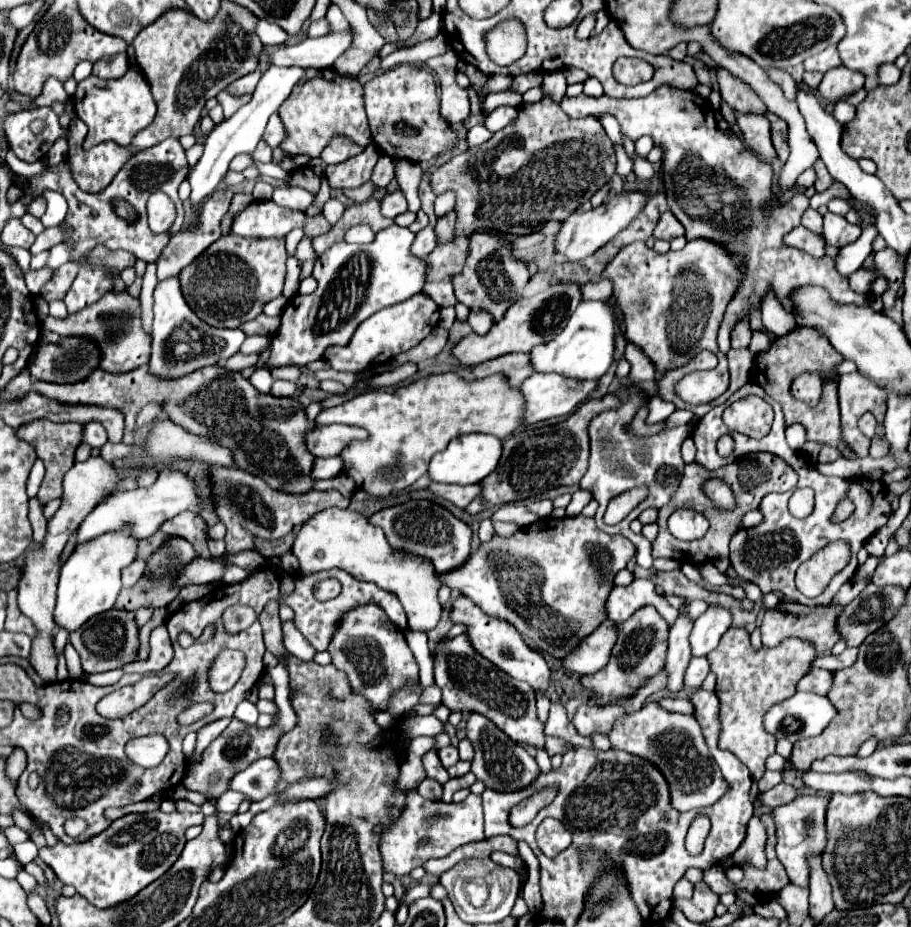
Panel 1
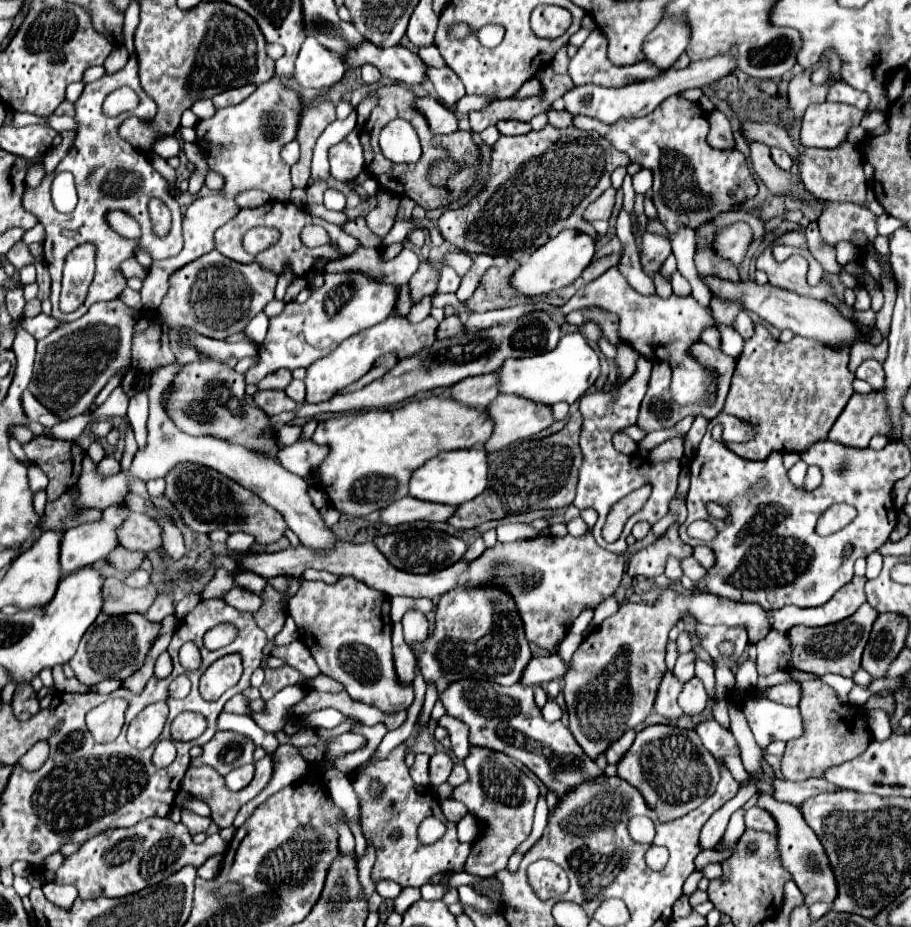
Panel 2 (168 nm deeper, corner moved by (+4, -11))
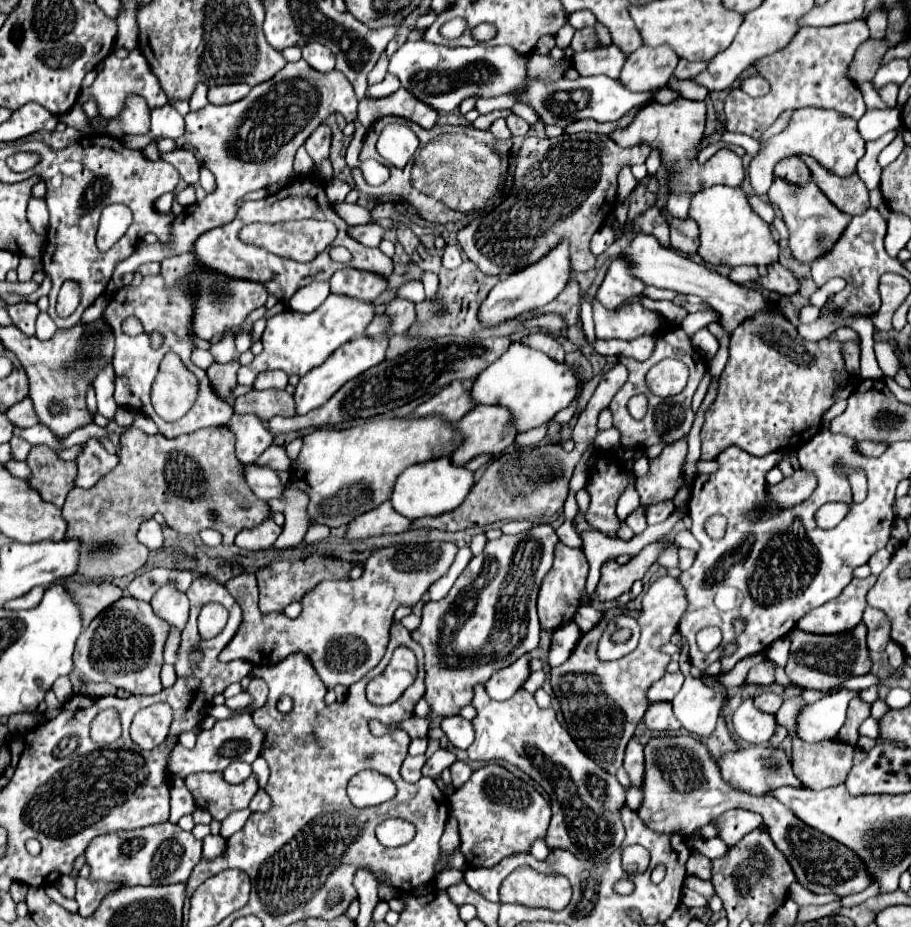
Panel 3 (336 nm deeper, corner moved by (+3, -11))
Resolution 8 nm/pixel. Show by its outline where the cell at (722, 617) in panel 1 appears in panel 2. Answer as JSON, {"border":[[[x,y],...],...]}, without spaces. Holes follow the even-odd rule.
{"border":[[[690,650],[690,652],[682,654],[682,656],[678,656],[676,666],[674,666],[674,678],[676,678],[678,682],[686,684],[686,682],[694,676],[694,658],[696,658],[694,650]]]}

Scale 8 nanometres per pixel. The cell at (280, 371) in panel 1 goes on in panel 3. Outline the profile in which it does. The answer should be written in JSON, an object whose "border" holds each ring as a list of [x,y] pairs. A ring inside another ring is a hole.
{"border":[[[267,370],[261,372],[255,380],[255,390],[269,390],[269,388],[285,388],[287,386],[289,376],[285,372],[277,372],[277,370]]]}

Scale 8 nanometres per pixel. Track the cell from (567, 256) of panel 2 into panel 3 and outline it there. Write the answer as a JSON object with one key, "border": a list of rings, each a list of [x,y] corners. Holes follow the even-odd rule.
{"border":[[[561,240],[555,248],[549,250],[549,254],[543,256],[543,260],[537,260],[537,264],[529,264],[519,272],[509,274],[505,280],[501,280],[485,298],[479,310],[479,320],[487,326],[499,324],[503,320],[519,318],[527,312],[533,312],[545,304],[549,304],[553,298],[557,298],[563,288],[567,286],[571,278],[571,260],[569,260],[569,240]]]}

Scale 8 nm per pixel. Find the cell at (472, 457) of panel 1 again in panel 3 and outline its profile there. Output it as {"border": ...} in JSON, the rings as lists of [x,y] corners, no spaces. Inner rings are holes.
{"border":[[[435,458],[427,462],[419,462],[409,466],[395,484],[391,502],[397,512],[401,512],[407,518],[423,518],[423,516],[437,516],[441,512],[453,510],[465,502],[465,496],[469,496],[471,488],[475,484],[475,472],[471,472],[465,466],[453,464],[451,458]]]}

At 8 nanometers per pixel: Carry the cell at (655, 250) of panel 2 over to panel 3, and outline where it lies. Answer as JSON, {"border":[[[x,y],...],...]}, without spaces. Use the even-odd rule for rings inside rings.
{"border":[[[619,256],[611,262],[607,276],[605,276],[601,288],[597,290],[597,300],[601,300],[601,304],[605,308],[615,310],[629,298],[639,296],[643,292],[643,288],[645,288],[645,284],[641,284],[641,280],[633,280],[633,276],[629,276],[629,264],[625,264],[623,256]]]}

